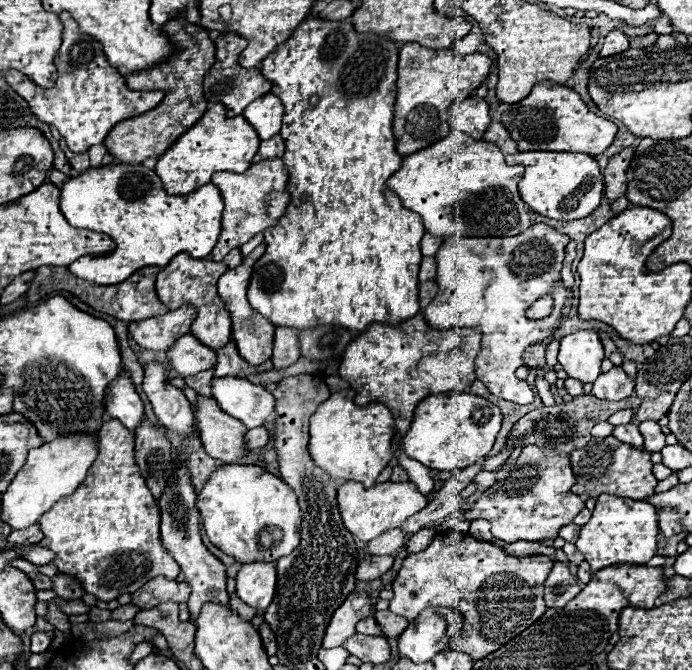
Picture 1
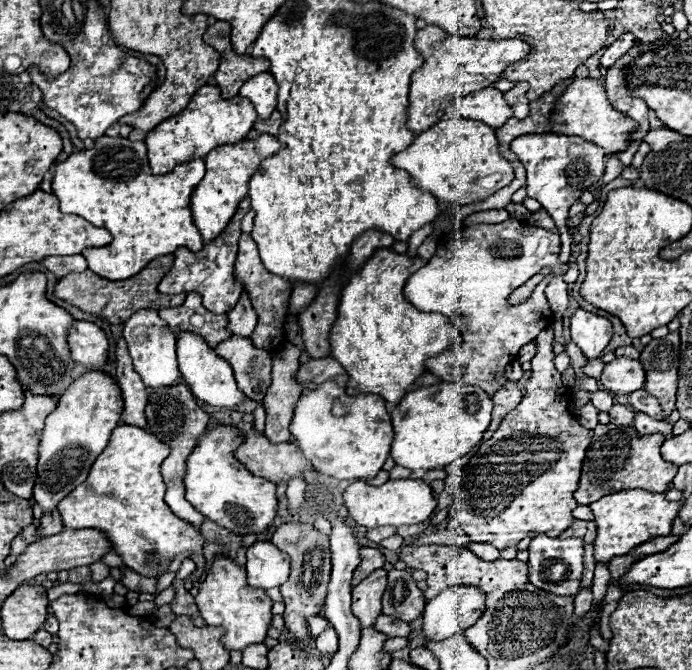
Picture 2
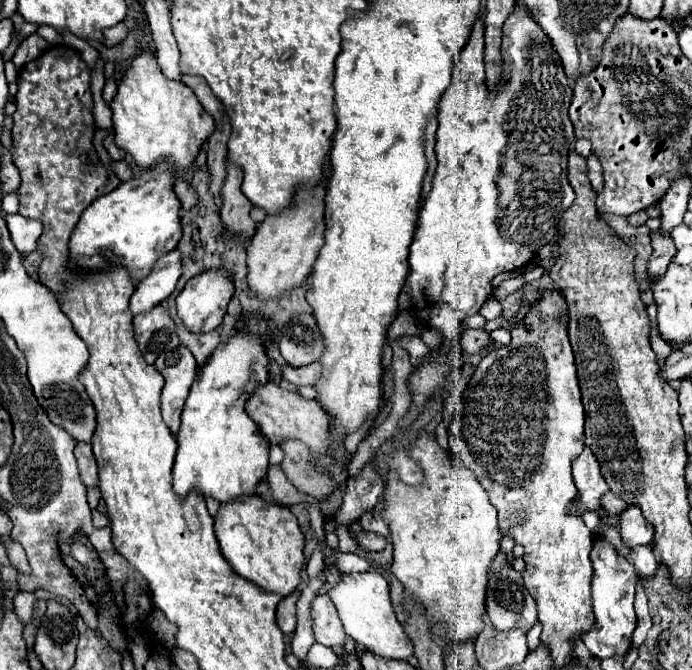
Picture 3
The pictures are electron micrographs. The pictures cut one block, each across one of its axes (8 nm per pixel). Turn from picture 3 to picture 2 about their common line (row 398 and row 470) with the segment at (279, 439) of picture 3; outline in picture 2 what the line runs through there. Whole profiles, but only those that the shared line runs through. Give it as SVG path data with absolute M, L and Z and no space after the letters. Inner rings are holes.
M248 432L244 438L244 444L238 448L238 460L254 474L262 476L274 484L288 484L292 478L302 478L304 472L310 466L310 462L302 456L300 448L296 444L270 444L264 436L256 436L256 432Z

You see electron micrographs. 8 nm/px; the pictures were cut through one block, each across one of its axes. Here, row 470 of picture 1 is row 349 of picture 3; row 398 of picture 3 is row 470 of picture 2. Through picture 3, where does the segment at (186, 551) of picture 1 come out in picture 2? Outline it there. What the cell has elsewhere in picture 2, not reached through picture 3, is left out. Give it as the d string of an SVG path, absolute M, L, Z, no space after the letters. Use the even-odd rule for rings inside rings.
M184 384L166 386L166 390L148 390L148 404L146 404L144 414L148 420L148 430L154 436L158 436L162 442L168 440L168 446L172 448L170 456L162 462L162 476L164 476L164 482L168 486L164 500L176 516L180 516L182 520L200 528L204 516L198 514L190 506L190 502L186 502L186 498L184 498L184 476L186 476L186 458L194 450L196 440L206 432L210 416L196 404L196 398L190 394L190 390Z

